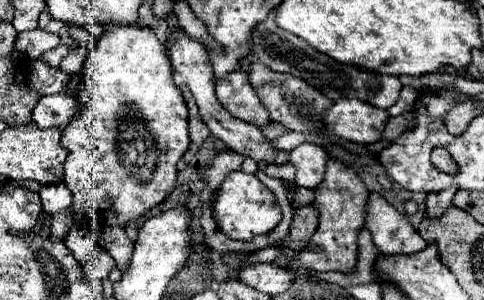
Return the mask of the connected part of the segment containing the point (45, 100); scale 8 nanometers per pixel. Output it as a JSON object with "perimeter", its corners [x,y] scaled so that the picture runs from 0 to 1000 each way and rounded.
{"perimeter":[[[136,313],[87,320],[66,373],[66,400],[83,427],[124,427],[145,407],[145,393],[161,373],[161,340]]]}

